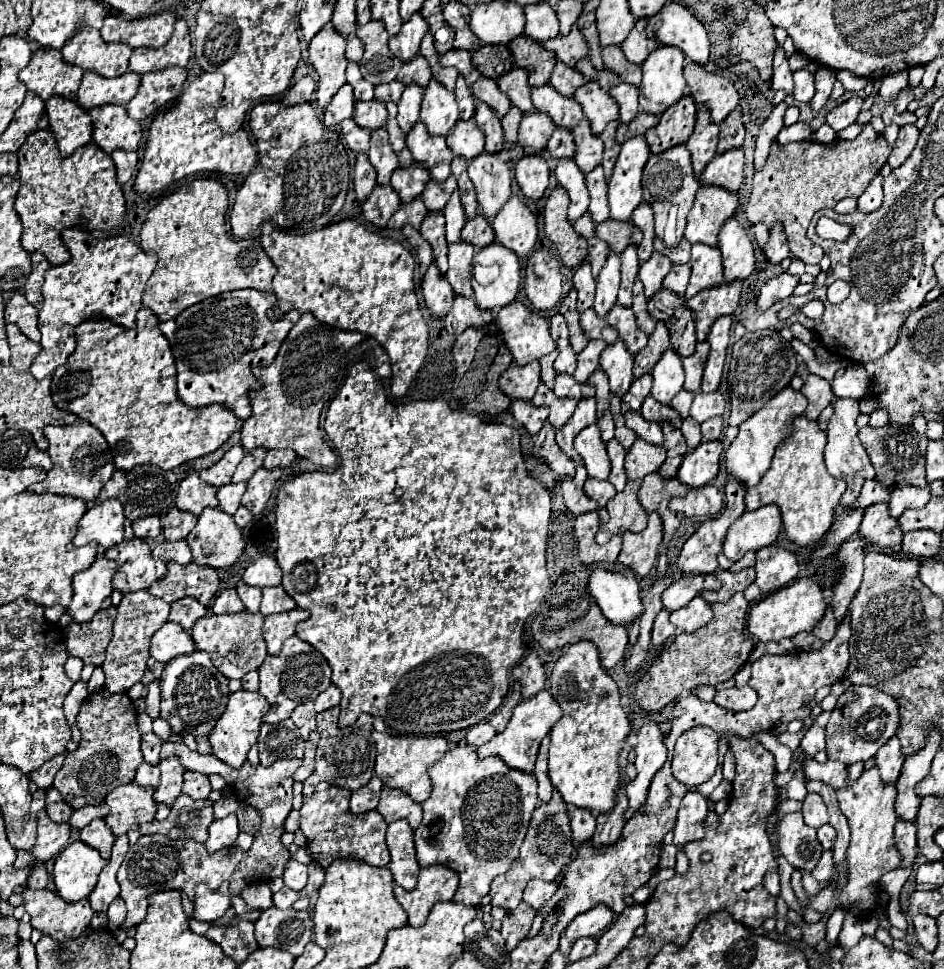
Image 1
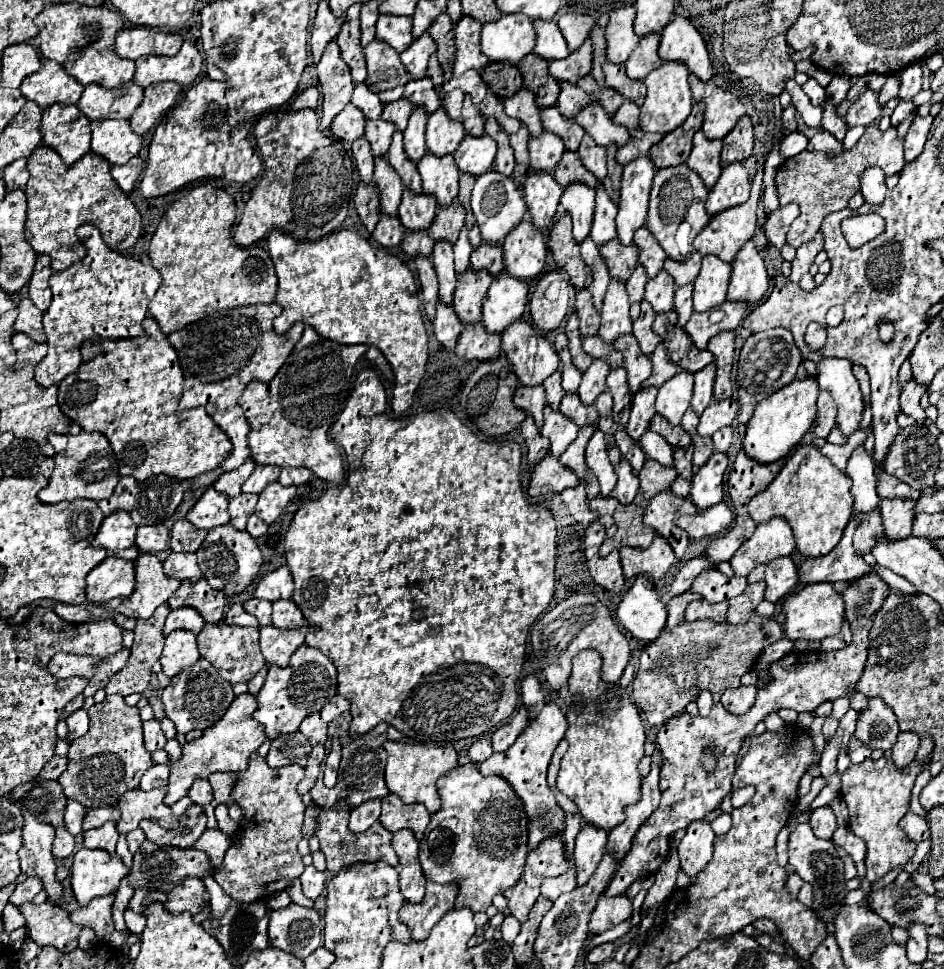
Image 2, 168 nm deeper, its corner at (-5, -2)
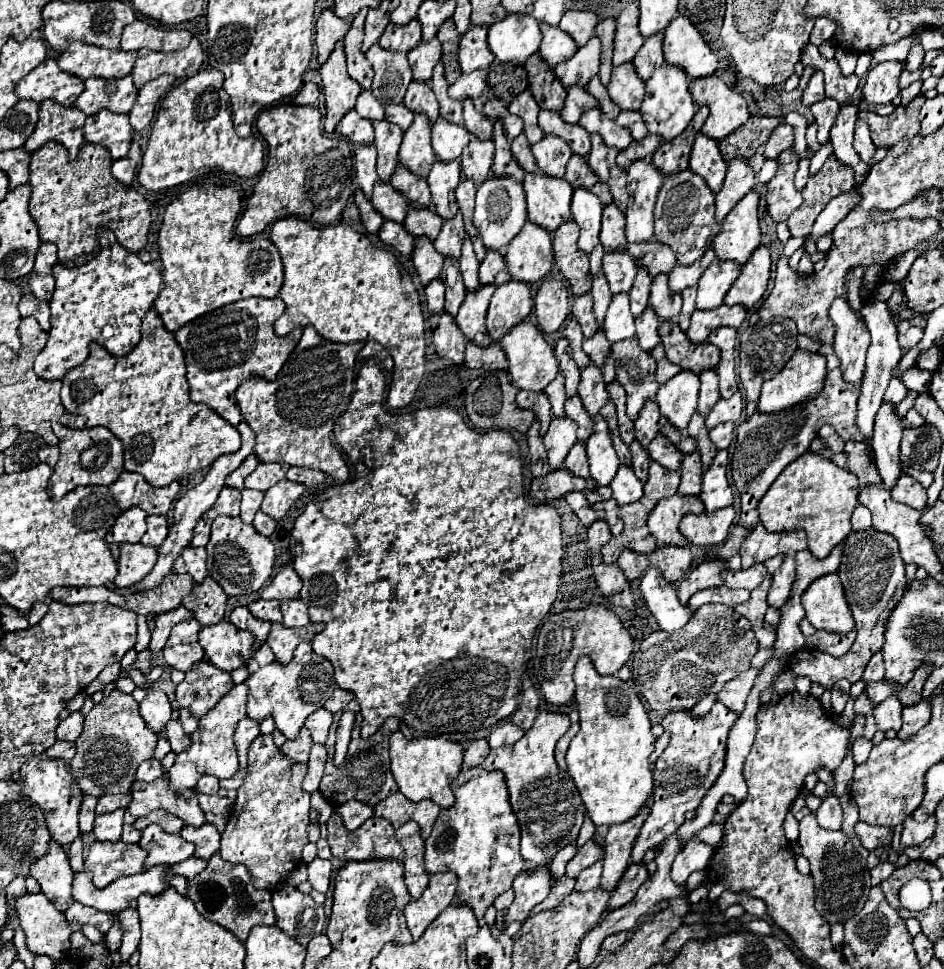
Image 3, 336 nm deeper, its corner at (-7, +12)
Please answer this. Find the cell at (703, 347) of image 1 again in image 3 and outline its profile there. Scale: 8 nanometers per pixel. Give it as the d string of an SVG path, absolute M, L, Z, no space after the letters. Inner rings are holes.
M708 369L706 373L702 373L700 381L702 381L702 387L700 387L700 399L698 399L698 413L706 417L706 413L710 413L710 409L712 409L712 405L716 405L720 399L716 369Z

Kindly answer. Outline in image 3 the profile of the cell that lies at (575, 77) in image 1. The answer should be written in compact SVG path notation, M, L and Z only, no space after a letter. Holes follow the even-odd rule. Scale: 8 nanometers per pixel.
M578 85L570 87L568 89L568 97L566 97L566 105L560 113L560 117L566 121L566 123L578 123L582 113L586 109L592 109L592 107L598 107L598 101L594 97L590 97L590 93Z

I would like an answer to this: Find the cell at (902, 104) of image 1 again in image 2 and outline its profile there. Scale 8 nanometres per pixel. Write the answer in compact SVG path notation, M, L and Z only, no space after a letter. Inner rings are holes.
M912 65L912 67L906 67L902 73L900 73L900 99L902 101L912 101L920 91L922 91L922 67L920 65Z

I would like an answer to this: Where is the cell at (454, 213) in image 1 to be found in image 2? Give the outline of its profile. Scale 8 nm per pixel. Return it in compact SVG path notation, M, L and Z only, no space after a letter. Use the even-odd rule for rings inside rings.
M464 225L460 229L458 241L454 243L454 263L456 263L456 273L458 275L470 267L470 253L472 253L472 245L468 241L468 227Z

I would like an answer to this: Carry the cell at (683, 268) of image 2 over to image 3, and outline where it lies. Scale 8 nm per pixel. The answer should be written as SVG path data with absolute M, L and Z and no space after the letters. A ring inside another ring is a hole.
M710 249L710 253L706 251L706 255L704 255L700 261L692 263L692 265L688 265L688 267L676 265L674 271L670 273L670 283L668 283L670 289L672 289L674 293L682 293L686 287L696 285L698 279L702 277L702 273L708 269L708 265L710 265L712 261L716 261L716 253Z

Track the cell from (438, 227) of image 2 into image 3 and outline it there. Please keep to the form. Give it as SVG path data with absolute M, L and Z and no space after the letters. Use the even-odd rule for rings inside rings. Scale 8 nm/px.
M458 213L454 219L450 219L442 225L440 235L434 239L434 247L444 257L454 257L454 261L456 261L460 257L460 249L462 249L464 239L466 239L464 221L462 221L462 213Z

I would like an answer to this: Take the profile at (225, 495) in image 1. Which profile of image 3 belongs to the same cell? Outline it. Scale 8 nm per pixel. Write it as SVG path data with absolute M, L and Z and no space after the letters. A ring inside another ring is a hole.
M242 489L242 507L240 507L240 519L244 523L252 523L254 515L260 511L262 505L262 491L254 491L254 489Z

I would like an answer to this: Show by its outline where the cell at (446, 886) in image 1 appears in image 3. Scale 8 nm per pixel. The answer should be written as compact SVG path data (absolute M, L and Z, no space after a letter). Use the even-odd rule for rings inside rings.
M440 873L440 875L430 875L430 883L426 887L426 891L422 893L420 899L412 899L406 909L404 909L404 917L406 917L406 925L414 937L414 941L418 941L422 937L422 933L426 931L426 927L452 903L454 891L456 891L456 877L454 873Z

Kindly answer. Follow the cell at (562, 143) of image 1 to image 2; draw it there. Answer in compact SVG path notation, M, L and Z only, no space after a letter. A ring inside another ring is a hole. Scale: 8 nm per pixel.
M564 151L564 155L560 157L560 163L556 165L554 177L562 187L566 187L568 183L574 183L574 181L586 183L588 187L596 187L596 183L598 183L598 179L590 171L584 169L576 151Z

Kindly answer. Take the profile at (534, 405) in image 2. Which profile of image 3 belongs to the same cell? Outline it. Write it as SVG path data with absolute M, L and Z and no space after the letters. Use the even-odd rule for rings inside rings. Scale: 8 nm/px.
M518 391L518 397L516 397L516 405L520 409L530 409L536 413L536 419L540 421L542 429L542 437L546 435L546 429L550 427L550 421L552 421L552 411L550 411L550 401L544 393L536 393L536 391Z

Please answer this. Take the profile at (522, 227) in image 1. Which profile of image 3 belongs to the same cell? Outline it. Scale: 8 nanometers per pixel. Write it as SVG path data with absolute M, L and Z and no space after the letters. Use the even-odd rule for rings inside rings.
M528 221L506 247L504 261L514 281L528 285L542 281L554 263L550 233Z

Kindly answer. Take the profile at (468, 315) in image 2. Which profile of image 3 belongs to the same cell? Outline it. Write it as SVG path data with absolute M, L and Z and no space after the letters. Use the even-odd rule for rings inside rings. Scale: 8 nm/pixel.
M480 285L478 293L468 293L456 315L456 323L464 337L478 347L490 347L490 343L494 343L486 333L486 309L494 289L496 285Z

